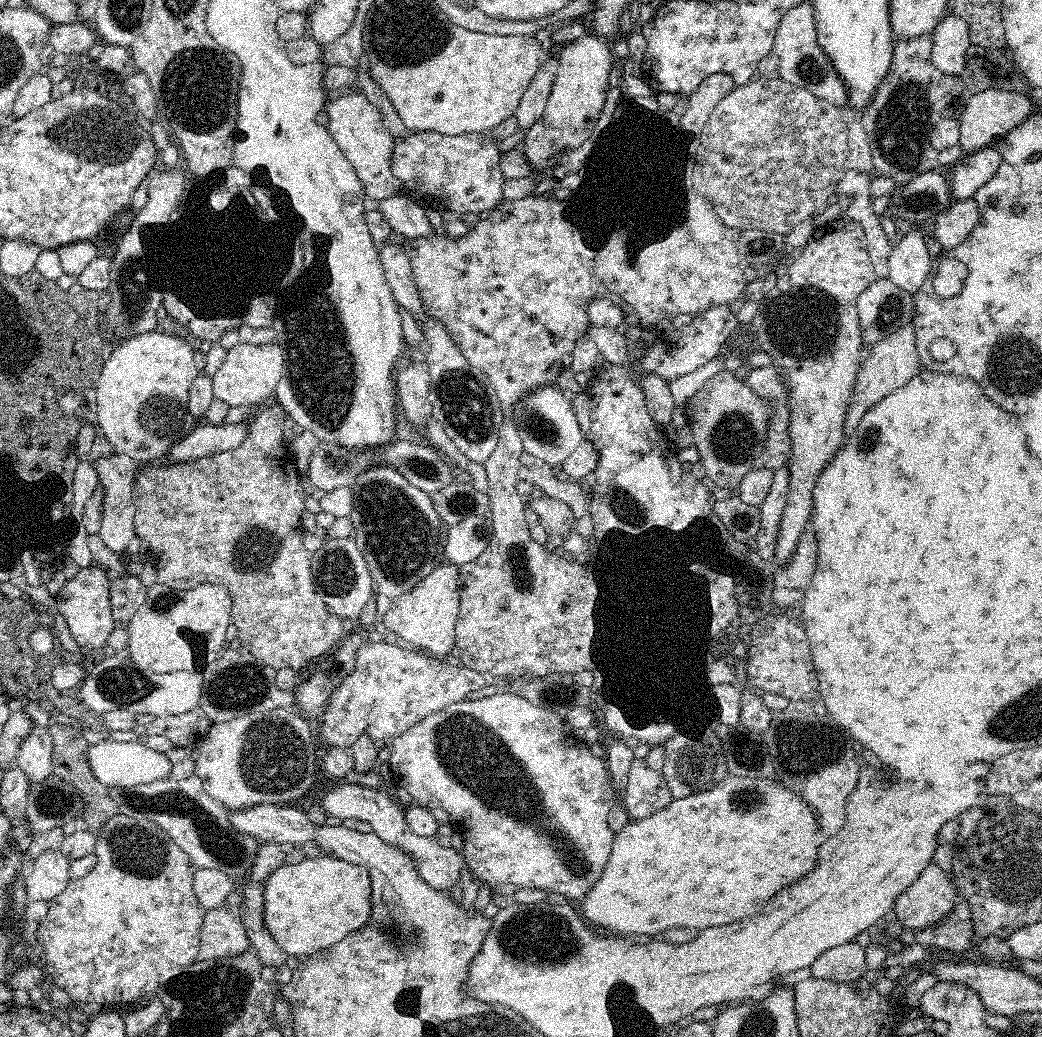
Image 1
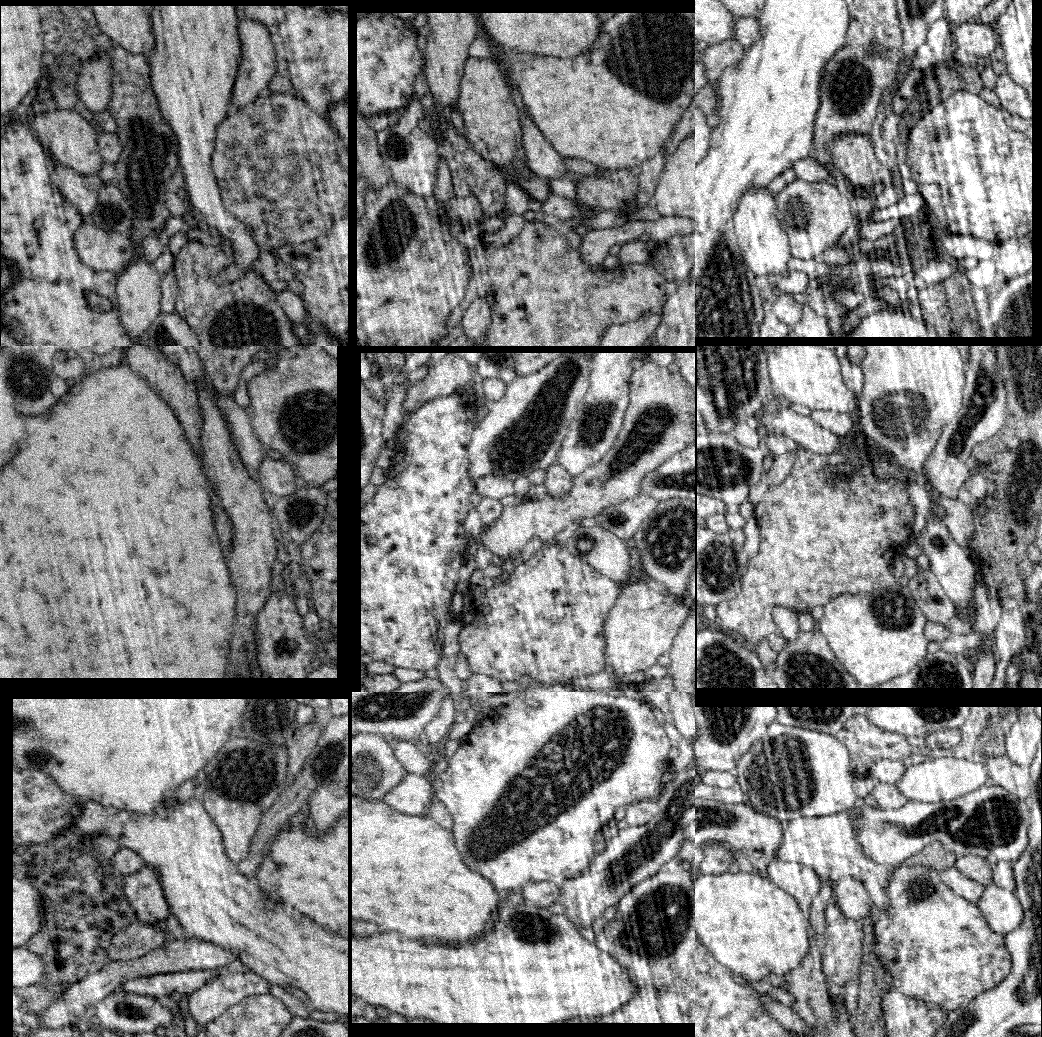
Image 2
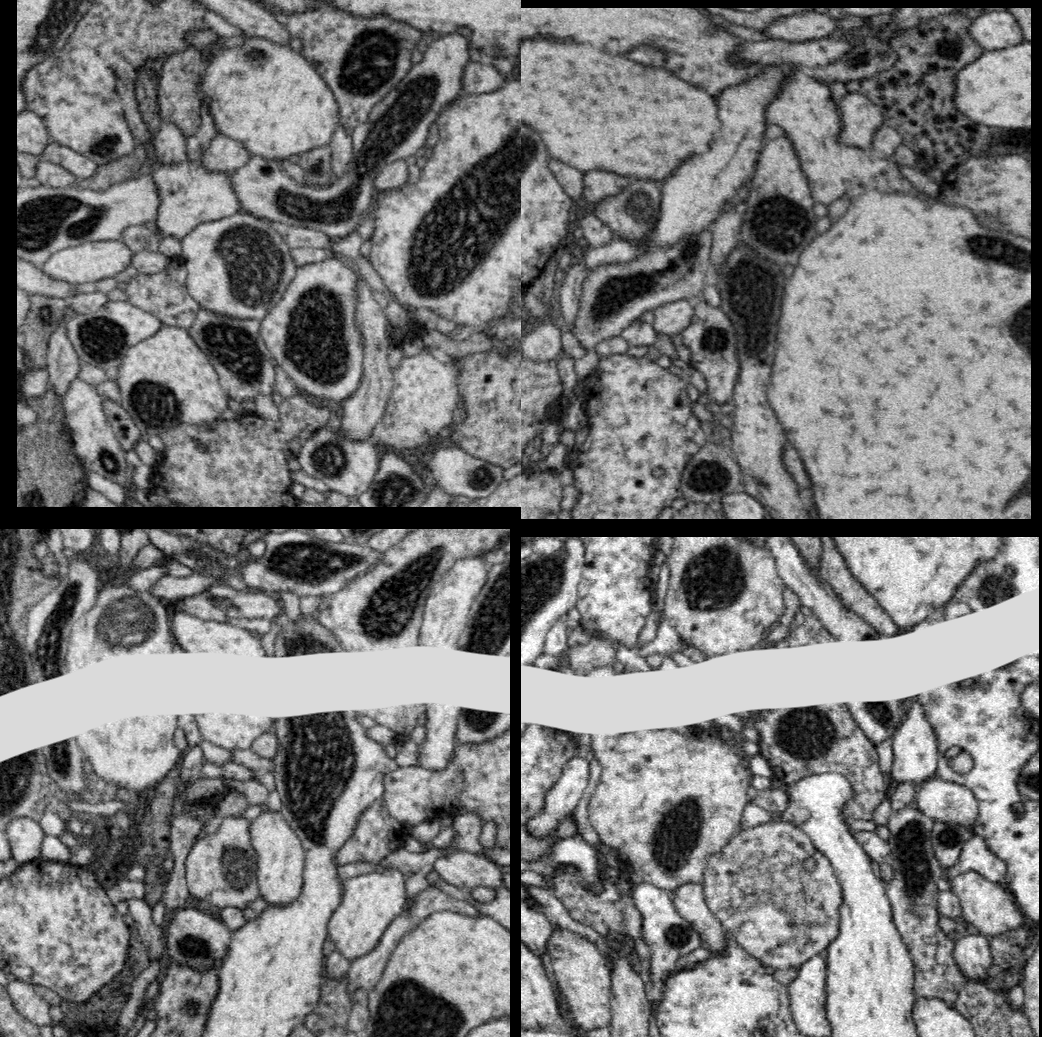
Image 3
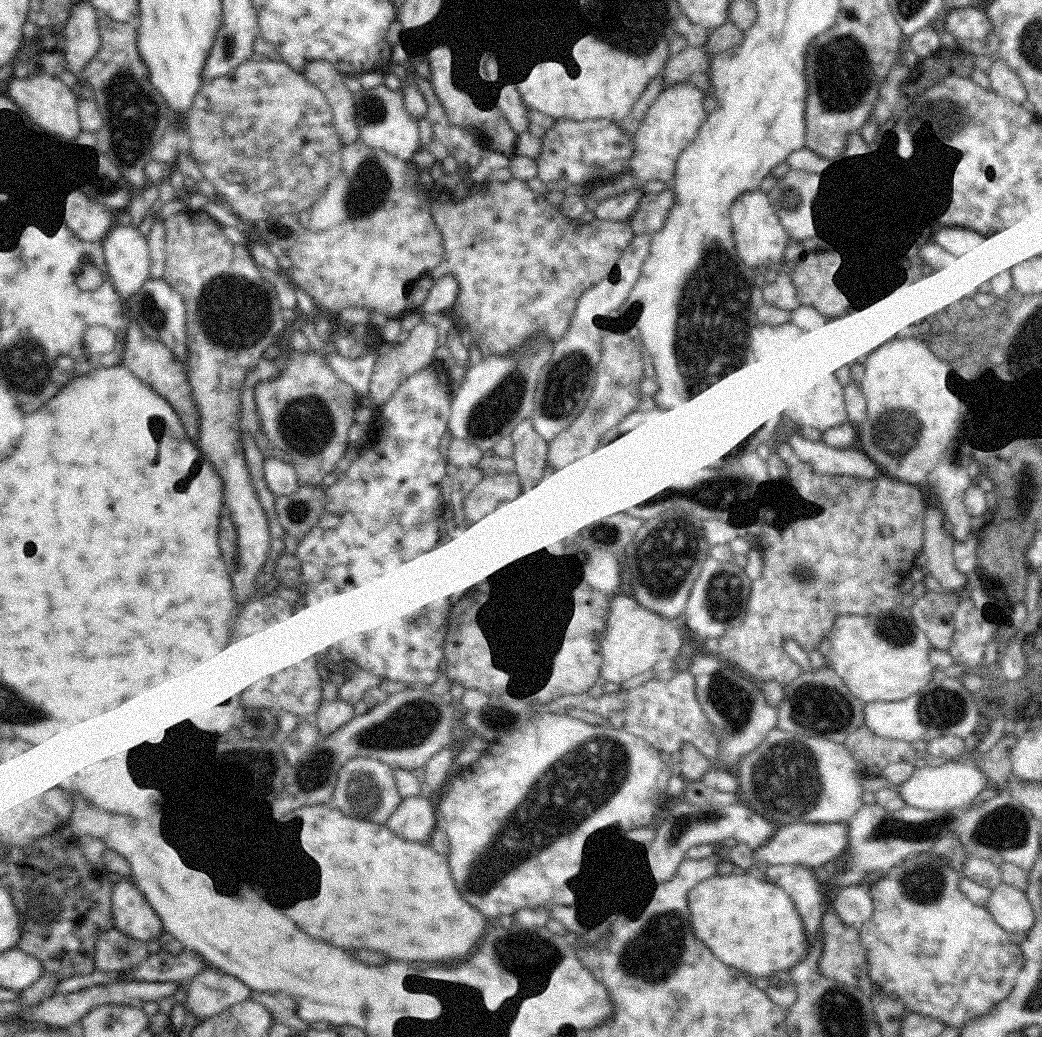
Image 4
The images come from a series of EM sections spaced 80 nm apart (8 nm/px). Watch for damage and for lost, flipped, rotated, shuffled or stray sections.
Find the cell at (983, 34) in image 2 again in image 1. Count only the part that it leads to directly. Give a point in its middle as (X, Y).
(71, 40)

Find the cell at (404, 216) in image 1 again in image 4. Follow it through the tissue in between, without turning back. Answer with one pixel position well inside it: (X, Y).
(616, 207)

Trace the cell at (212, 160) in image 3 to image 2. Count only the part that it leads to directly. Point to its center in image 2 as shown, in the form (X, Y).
(804, 884)

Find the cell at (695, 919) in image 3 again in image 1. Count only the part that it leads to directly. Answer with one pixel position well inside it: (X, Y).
(708, 93)

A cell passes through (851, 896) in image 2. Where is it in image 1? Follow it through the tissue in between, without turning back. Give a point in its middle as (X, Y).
(213, 889)

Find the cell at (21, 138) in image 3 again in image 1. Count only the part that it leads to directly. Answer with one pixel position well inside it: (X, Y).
(48, 874)

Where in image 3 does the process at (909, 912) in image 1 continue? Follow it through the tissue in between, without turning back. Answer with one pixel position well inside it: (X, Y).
(860, 117)

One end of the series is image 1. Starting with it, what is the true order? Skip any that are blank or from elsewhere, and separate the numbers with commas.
1, 4, 2, 3

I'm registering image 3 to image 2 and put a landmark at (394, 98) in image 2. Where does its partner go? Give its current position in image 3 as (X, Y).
(683, 985)

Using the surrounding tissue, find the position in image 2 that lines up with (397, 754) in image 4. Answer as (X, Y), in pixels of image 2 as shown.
(391, 721)

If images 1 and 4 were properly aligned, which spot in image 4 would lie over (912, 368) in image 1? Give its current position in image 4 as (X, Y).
(123, 356)

